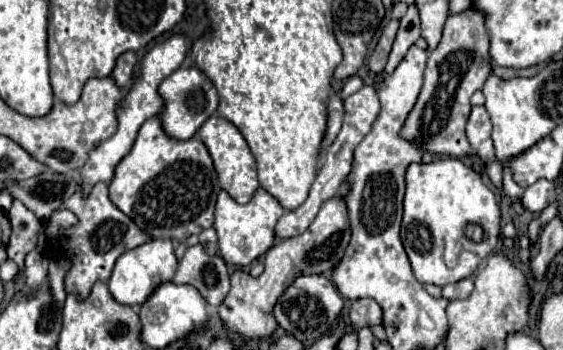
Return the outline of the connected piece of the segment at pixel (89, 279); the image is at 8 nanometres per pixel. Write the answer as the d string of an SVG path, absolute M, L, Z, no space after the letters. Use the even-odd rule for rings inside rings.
M97 183L89 197L83 197L81 189L77 189L75 195L67 203L63 203L61 209L73 211L79 217L79 223L75 227L63 229L61 237L49 245L55 245L57 255L71 259L73 267L65 277L65 289L67 293L77 295L79 299L87 297L95 281L103 281L103 283L109 281L113 265L119 255L153 239L151 235L143 233L143 229L139 229L123 211L119 211L111 203L105 183Z

